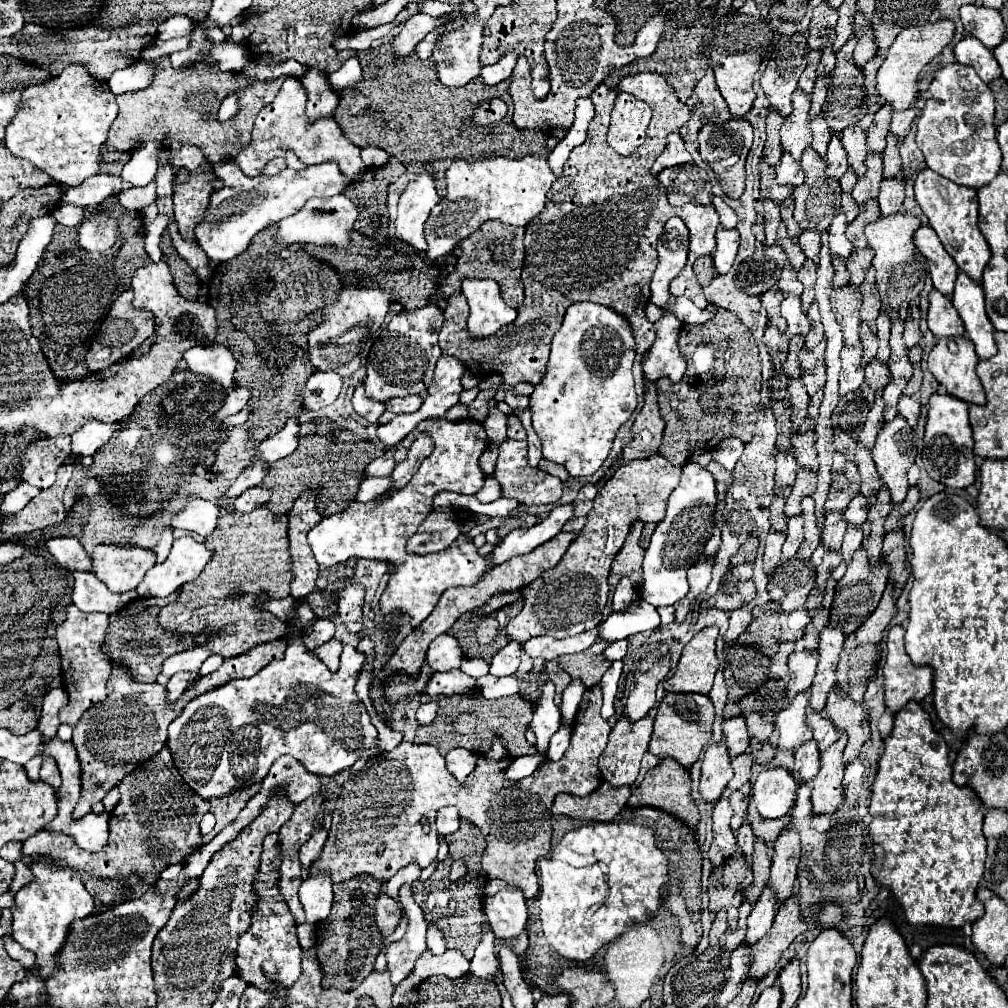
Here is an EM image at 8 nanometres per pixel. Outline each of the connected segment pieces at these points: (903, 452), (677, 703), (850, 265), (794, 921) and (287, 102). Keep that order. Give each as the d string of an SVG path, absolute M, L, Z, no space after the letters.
M895 416L895 420L887 422L877 434L877 442L873 448L873 460L879 472L879 478L887 486L891 494L891 502L903 502L909 484L907 484L907 470L915 462L915 446L913 446L915 432L905 422L903 416Z
M667 694L655 716L655 730L649 744L649 752L657 758L673 758L683 768L689 768L701 754L703 746L711 740L711 724L713 724L713 704L709 696L703 694Z
M865 248L865 250L853 250L851 256L847 258L847 270L851 274L851 284L855 288L859 288L863 284L865 272L871 266L871 258L873 258L873 250Z
M793 894L785 904L779 906L771 930L761 938L761 942L757 942L757 946L751 948L751 978L761 982L777 966L781 954L785 948L789 948L793 938L803 930L807 930L807 926L801 920L799 902Z
M287 76L279 94L271 104L261 108L259 116L255 118L255 126L251 132L251 142L239 150L239 154L233 158L233 162L241 168L245 176L259 176L261 168L285 150L293 150L295 156L303 164L323 164L323 162L337 162L341 174L349 182L359 182L365 176L365 166L359 158L359 146L351 144L337 122L333 118L319 118L317 122L309 124L305 116L305 102L307 102L307 92L301 86L301 82L293 76Z

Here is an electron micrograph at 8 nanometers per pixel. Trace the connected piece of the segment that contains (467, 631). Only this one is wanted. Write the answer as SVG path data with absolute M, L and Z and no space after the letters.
M521 600L485 616L473 616L469 612L463 614L447 634L459 640L465 658L483 658L485 662L491 662L491 658L509 642L505 626L519 610Z

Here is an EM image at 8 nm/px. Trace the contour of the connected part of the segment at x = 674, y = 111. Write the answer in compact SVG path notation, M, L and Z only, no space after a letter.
M645 74L645 102L653 108L653 118L649 126L649 134L645 138L645 144L641 144L635 154L623 158L619 156L609 144L607 144L607 128L609 128L609 116L613 110L615 102L615 90L609 90L605 84L599 84L593 94L591 94L593 106L595 106L595 116L593 122L589 124L589 134L587 140L571 150L571 156L565 164L565 172L559 180L553 182L551 190L547 192L547 204L543 212L531 220L525 226L525 264L523 264L523 286L525 286L525 300L523 306L519 308L517 320L509 326L503 326L497 334L487 336L483 340L473 340L469 338L465 326L467 326L467 316L469 316L469 306L467 298L463 294L455 294L449 302L447 308L443 310L445 322L439 332L439 346L443 354L451 354L457 360L463 362L463 366L475 376L475 378L489 378L491 374L501 374L502 384L508 388L507 395L516 395L511 389L520 382L527 382L535 386L543 374L543 366L547 366L549 358L549 346L551 338L555 332L561 328L561 320L565 316L565 310L581 300L591 300L597 304L605 304L613 308L617 314L621 314L629 324L635 334L635 344L637 344L637 354L643 354L645 350L651 348L655 340L655 330L653 324L645 317L643 306L649 300L649 282L653 276L653 270L658 263L658 253L655 250L661 232L663 231L663 222L667 222L671 216L679 216L687 228L689 228L689 238L691 238L691 256L687 260L687 266L683 268L681 274L671 282L669 292L673 296L687 296L695 306L707 308L707 300L703 296L703 290L693 274L693 262L699 256L713 254L715 250L715 232L717 232L717 212L715 208L709 206L697 206L697 204L685 204L683 208L673 208L667 202L665 188L657 178L651 176L651 166L655 158L665 150L667 136L671 132L679 132L687 122L691 120L691 110L687 104L679 102L675 90L665 82L661 74Z

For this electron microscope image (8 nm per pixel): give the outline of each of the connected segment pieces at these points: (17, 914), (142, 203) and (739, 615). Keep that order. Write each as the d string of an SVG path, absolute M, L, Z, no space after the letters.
M39 858L29 866L33 880L15 894L15 904L11 906L13 914L13 938L27 950L37 956L41 976L49 978L55 966L55 954L61 950L67 936L67 926L75 918L85 918L95 910L95 902L85 890L77 871L64 867L59 868L53 860Z
M154 181L147 186L141 186L141 188L127 188L127 190L121 190L117 194L119 198L119 204L127 210L141 210L150 204L154 203L157 199L156 187Z
M739 608L739 610L731 612L731 616L729 616L729 628L727 628L723 640L725 640L725 642L737 640L737 638L747 630L747 626L749 626L751 620L753 620L753 614L751 614L749 610L741 610L741 608Z

